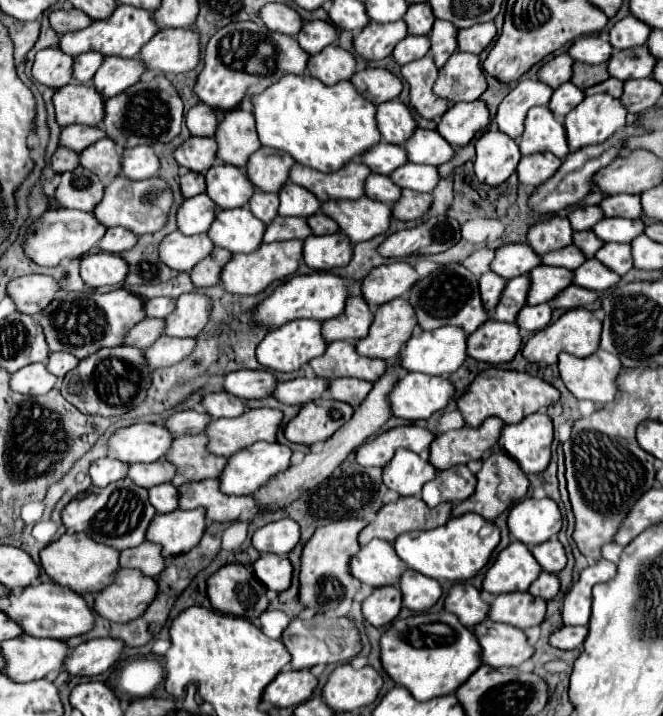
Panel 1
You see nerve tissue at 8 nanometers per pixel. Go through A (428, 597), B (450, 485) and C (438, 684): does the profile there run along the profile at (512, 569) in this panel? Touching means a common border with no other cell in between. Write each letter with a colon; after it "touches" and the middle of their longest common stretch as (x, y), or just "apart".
A: apart
B: apart
C: apart

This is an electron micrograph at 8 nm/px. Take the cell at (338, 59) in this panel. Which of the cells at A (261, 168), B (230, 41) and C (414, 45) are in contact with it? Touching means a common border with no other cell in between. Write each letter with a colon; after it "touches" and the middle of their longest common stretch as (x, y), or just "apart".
A: apart
B: touches (307, 62)
C: apart

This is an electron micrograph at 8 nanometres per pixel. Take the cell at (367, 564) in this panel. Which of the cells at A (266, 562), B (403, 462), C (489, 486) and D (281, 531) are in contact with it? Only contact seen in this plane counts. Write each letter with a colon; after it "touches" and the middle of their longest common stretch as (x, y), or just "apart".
A: apart
B: apart
C: apart
D: apart

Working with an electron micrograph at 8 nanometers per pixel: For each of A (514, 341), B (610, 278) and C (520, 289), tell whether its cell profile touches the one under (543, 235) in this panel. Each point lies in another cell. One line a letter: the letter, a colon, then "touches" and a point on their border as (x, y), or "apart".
A: apart
B: apart
C: apart

